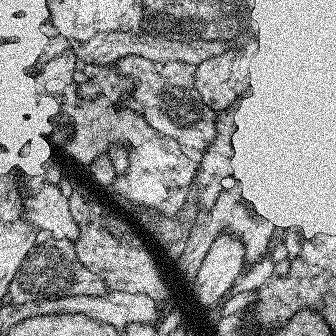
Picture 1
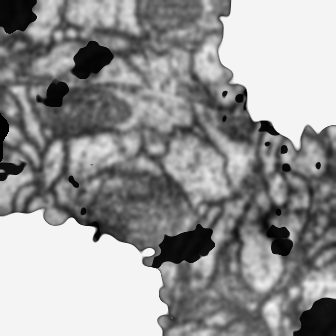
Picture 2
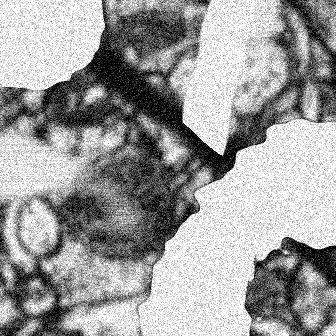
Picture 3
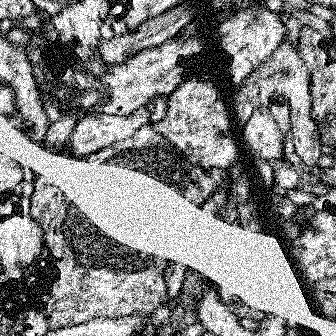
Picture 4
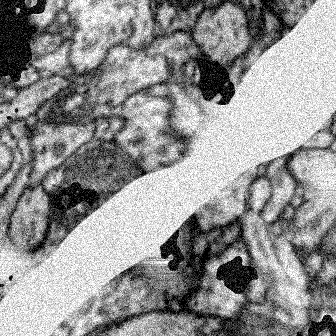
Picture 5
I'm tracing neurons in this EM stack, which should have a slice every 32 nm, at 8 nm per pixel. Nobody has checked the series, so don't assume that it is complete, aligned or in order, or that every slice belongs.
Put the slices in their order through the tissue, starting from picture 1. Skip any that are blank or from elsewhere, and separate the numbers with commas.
1, 4, 2, 3, 5

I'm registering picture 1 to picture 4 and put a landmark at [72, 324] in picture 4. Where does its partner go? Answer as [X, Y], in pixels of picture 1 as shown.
[125, 291]

